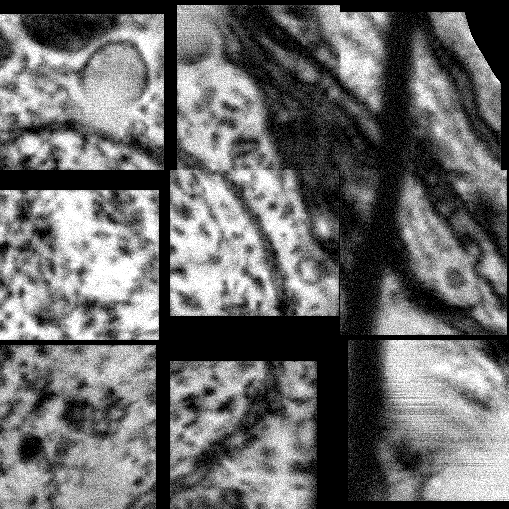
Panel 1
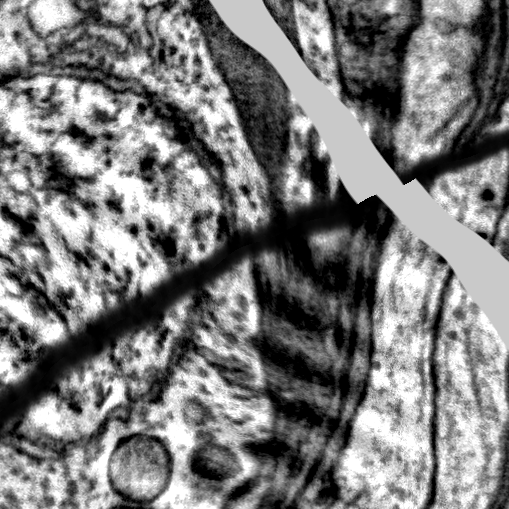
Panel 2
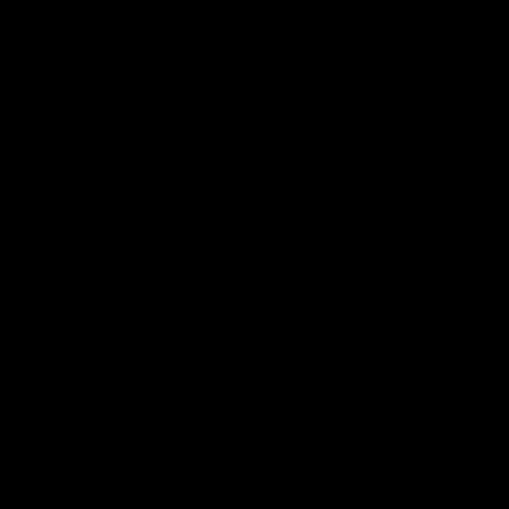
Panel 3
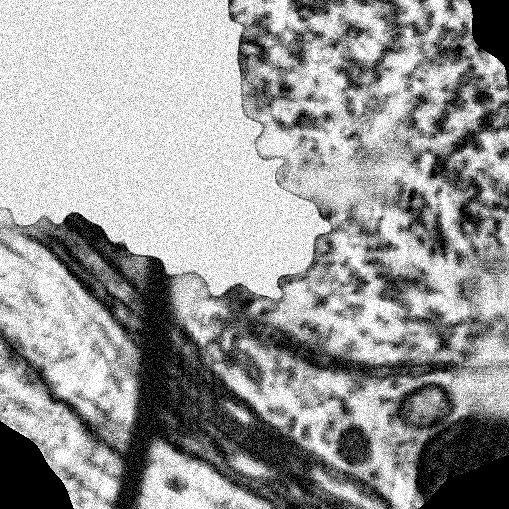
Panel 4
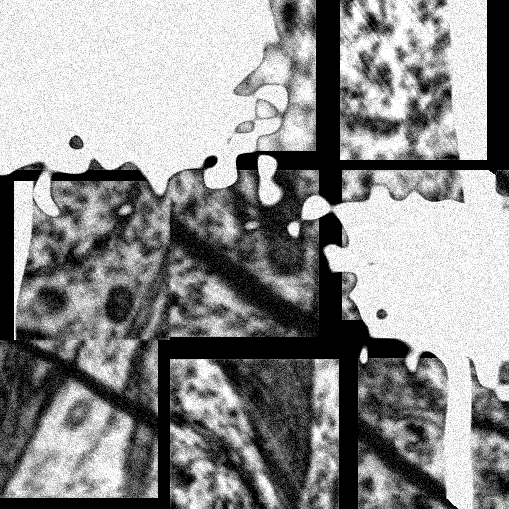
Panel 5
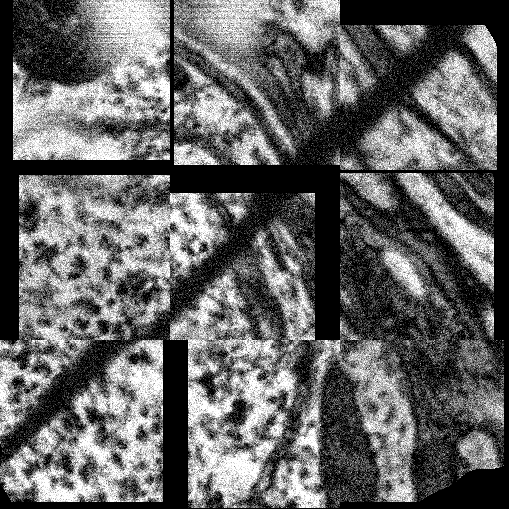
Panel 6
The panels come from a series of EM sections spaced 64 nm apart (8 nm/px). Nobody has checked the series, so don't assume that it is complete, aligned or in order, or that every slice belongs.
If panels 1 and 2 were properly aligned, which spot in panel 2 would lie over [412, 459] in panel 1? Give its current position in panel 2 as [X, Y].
[346, 17]

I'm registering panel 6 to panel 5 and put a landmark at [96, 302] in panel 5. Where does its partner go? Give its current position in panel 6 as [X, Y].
[158, 83]

